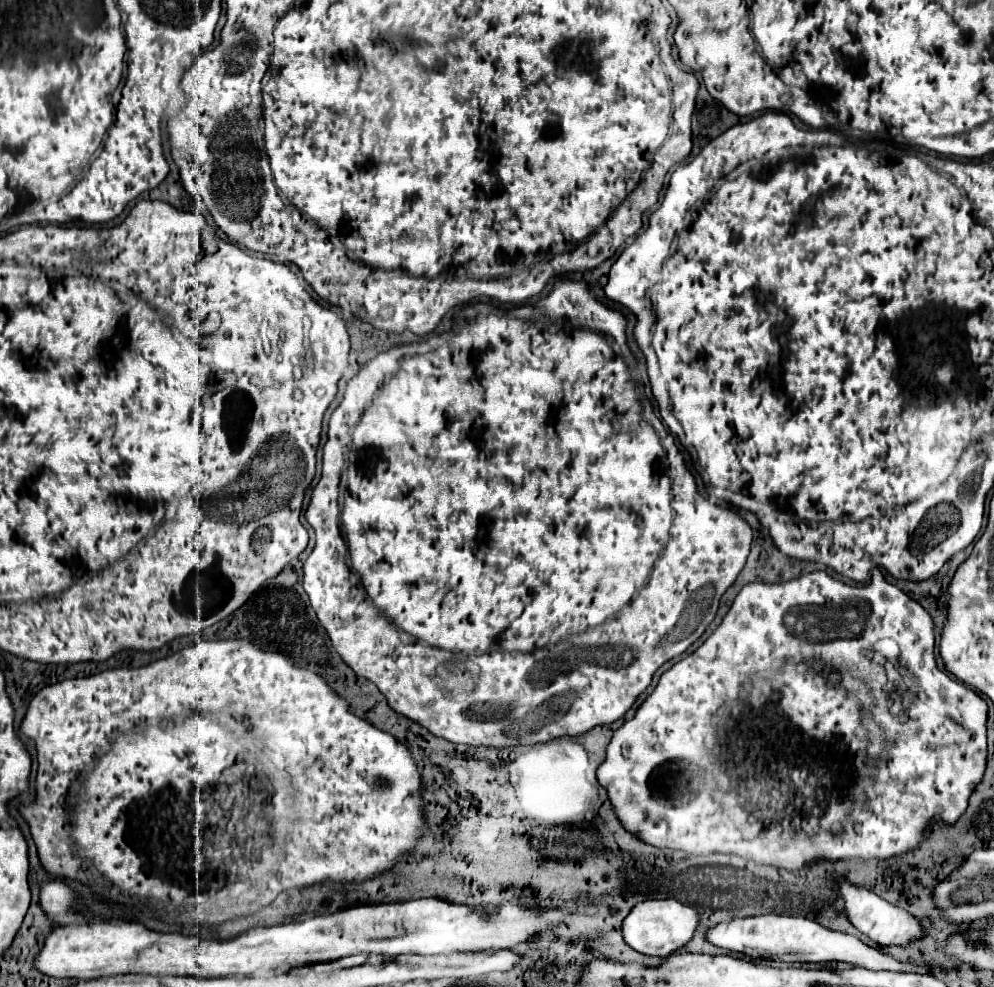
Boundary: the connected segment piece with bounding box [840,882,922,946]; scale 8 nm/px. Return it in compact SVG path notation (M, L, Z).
M840 882L840 892L846 900L846 912L848 912L850 922L862 934L866 934L870 940L874 940L878 944L898 944L898 946L902 946L902 944L908 944L910 940L916 940L916 938L922 936L922 926L914 916L910 916L906 910L898 908L896 904L890 904L890 902L882 900L874 892L852 886L848 882Z

